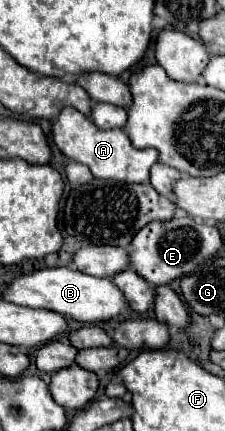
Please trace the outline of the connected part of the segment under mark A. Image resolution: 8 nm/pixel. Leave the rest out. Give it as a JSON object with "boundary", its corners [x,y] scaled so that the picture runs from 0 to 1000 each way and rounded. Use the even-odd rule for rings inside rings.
{"boundary":[[[280,251],[253,278],[236,283],[236,325],[253,343],[316,371],[396,385],[422,413],[573,422],[573,427],[662,427],[662,394],[707,371],[698,348],[644,343],[618,348],[573,329],[573,316],[538,297],[440,302],[413,292],[413,278],[360,265],[333,251]]]}

